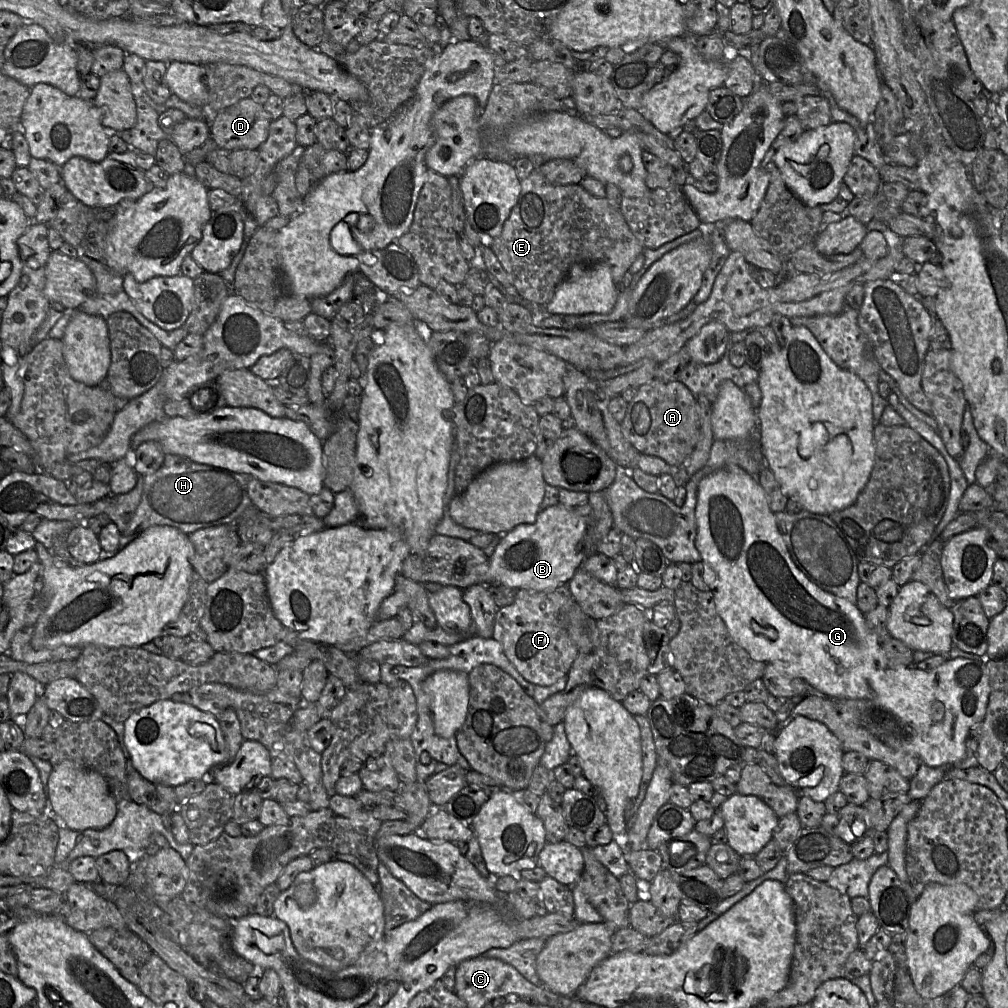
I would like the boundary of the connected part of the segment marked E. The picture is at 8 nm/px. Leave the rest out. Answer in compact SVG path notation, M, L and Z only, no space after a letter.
M538 168L534 169L527 178L521 180L521 192L519 195L519 199L516 205L512 208L509 217L505 221L500 236L493 239L490 248L497 256L503 268L510 275L512 283L517 290L518 296L526 301L538 304L540 306L545 306L551 301L557 287L568 277L571 269L574 267L587 266L596 263L605 263L610 267L613 280L618 285L621 282L625 273L629 270L630 266L633 264L636 258L644 252L645 249L642 243L631 231L620 209L613 207L606 198L597 198L591 195L580 184L552 184L544 178Z

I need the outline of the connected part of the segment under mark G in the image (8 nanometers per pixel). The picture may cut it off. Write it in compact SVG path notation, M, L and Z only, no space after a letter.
M725 465L724 468L706 475L698 484L695 518L697 524L695 547L699 551L701 561L704 565L711 568L714 572L715 581L713 593L716 610L724 621L733 640L744 648L756 661L782 665L787 673L804 679L815 689L831 699L871 699L872 689L869 683L871 669L883 670L885 668L893 668L888 663L888 658L882 649L882 645L869 628L864 614L860 612L855 604L845 598L837 597L825 591L824 588L795 566L785 541L777 527L775 514L769 508L765 491L758 483L757 479L746 473L737 465Z

